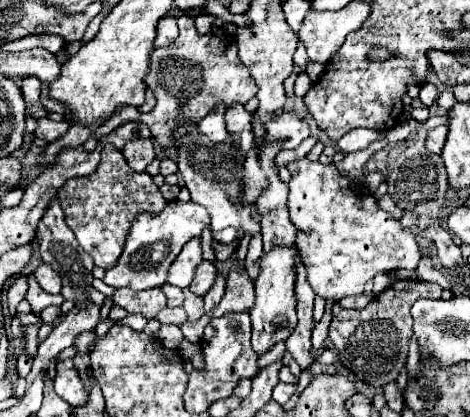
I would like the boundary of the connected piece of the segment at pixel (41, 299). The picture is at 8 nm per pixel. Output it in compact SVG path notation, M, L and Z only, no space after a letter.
M27 275L29 279L29 291L27 291L27 301L31 303L31 309L33 311L41 311L45 309L47 305L61 305L63 303L63 297L61 295L49 295L45 293L39 283L35 281L33 275Z

